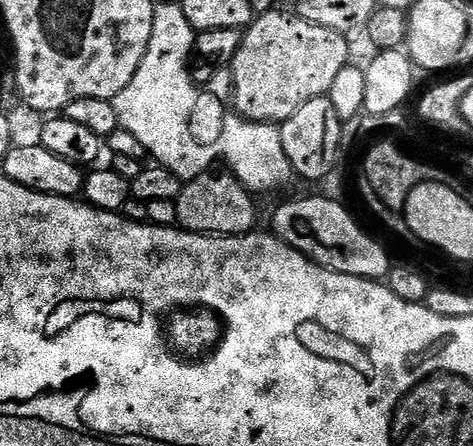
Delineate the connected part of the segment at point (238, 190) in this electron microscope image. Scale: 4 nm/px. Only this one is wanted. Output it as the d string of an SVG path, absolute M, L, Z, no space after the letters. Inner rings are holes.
M216 172L200 173L181 188L180 197L174 202L179 228L214 237L239 237L253 232L257 228L253 194L232 172Z

